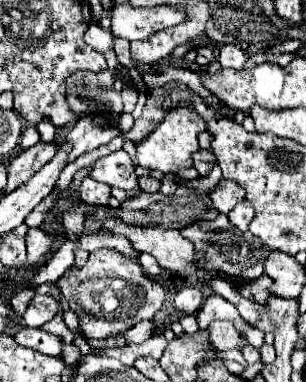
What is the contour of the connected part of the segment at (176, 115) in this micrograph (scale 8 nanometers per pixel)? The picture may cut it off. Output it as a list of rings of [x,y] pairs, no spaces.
[[[181,105],[181,107],[173,107],[169,109],[167,117],[157,125],[157,129],[147,137],[143,139],[139,145],[137,145],[137,159],[139,159],[139,165],[143,167],[149,167],[149,169],[159,169],[159,171],[179,171],[179,169],[189,169],[193,167],[193,153],[199,149],[199,143],[197,143],[197,135],[201,131],[205,131],[207,125],[205,121],[201,119],[201,115],[191,107],[191,105]]]

